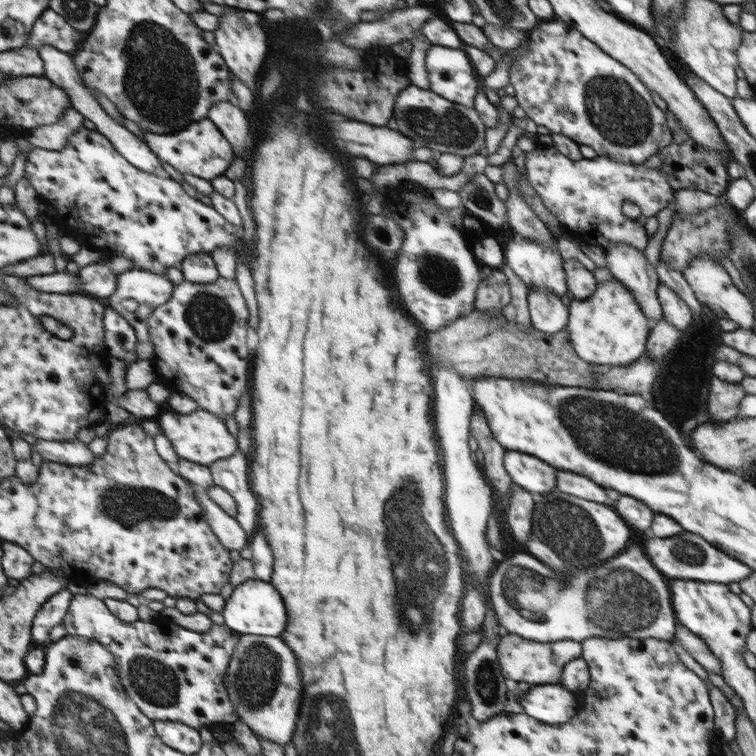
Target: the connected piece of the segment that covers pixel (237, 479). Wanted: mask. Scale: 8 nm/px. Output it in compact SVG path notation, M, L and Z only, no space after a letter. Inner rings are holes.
M240 450L228 459L218 459L208 468L214 484L224 488L235 498L238 506L236 520L251 537L259 526L259 510L258 500L249 482L249 457Z

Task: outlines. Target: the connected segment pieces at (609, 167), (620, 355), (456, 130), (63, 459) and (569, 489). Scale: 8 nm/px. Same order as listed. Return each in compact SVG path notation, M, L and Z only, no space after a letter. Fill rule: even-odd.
M536 146L526 154L526 172L528 181L546 205L546 208L556 216L566 229L566 232L576 236L581 232L592 232L601 243L621 242L629 244L643 252L646 248L646 232L638 220L628 218L622 212L624 202L634 202L641 208L641 214L646 217L655 216L660 210L664 210L673 199L674 191L668 184L668 177L660 170L646 168L646 164L622 163L612 160L607 156L597 156L592 159L568 160L555 146Z
M620 280L604 281L597 284L597 290L591 298L586 300L572 300L570 303L570 322L567 331L570 341L577 355L582 360L601 366L628 367L628 362L634 362L642 356L642 352L648 349L646 338L652 334L648 330L648 318L642 313L641 305L636 296L621 283Z
M408 85L394 102L394 118L395 129L414 142L416 148L427 146L437 154L450 152L464 158L476 154L476 151L483 152L485 147L487 128L476 110L449 102L430 89Z
M37 439L33 449L38 452L44 460L67 464L68 466L86 466L96 462L96 454L92 448L76 439L75 441L58 441Z
M557 469L556 490L584 500L591 500L595 503L607 504L614 508L612 500L606 495L606 488L602 488L593 480L585 476Z

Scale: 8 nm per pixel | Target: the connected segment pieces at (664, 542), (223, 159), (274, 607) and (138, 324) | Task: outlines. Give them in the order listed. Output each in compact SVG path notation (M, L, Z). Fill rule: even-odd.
M682 532L671 538L652 538L646 542L646 548L650 548L650 552L646 554L650 556L649 559L658 568L658 572L665 573L670 578L728 585L732 582L740 583L753 572L747 564L730 557L727 553L714 548L712 544L708 544L704 538L694 536L690 532L686 534Z
M203 118L172 134L156 134L145 129L143 131L146 134L146 142L154 152L178 173L194 175L211 182L214 178L224 175L234 160L229 141L221 129L208 118Z
M248 580L234 587L230 598L225 600L225 606L221 612L225 624L242 635L280 637L280 634L285 631L284 601L271 583L262 580Z
M132 270L119 276L120 286L118 292L109 297L109 306L122 313L126 319L137 328L140 340L139 355L140 359L155 359L157 354L157 344L153 341L150 328L150 317L163 304L169 303L173 299L174 282L157 272L148 270Z

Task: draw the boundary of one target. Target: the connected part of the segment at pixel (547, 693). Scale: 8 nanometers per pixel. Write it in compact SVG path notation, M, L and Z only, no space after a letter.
M544 684L530 688L519 698L524 712L543 723L564 724L577 714L575 692L556 686Z

